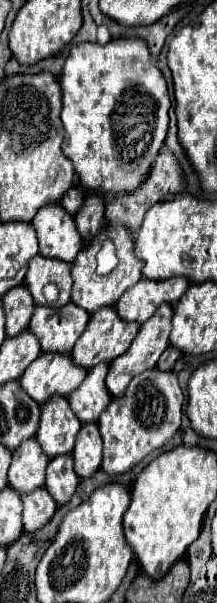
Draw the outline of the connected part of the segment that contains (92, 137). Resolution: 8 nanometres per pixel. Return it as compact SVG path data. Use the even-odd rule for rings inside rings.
M114 38L108 44L82 42L74 46L66 58L64 72L60 78L62 86L62 124L66 130L62 150L72 160L80 184L102 194L124 194L132 192L146 178L150 164L158 150L164 146L168 130L170 98L162 72L152 66L148 44L142 38Z

